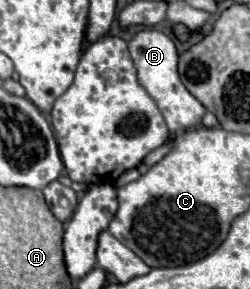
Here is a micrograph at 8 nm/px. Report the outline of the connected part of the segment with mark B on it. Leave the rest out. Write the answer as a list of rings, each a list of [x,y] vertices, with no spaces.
[[[154,28],[140,30],[128,42],[128,50],[134,60],[134,68],[138,72],[138,82],[146,88],[146,92],[152,96],[152,100],[160,108],[160,112],[170,128],[170,138],[174,138],[174,134],[178,130],[200,124],[200,118],[204,116],[206,108],[186,90],[186,86],[182,84],[182,80],[178,76],[178,52],[176,52],[174,40],[170,40],[164,32],[154,30]]]

